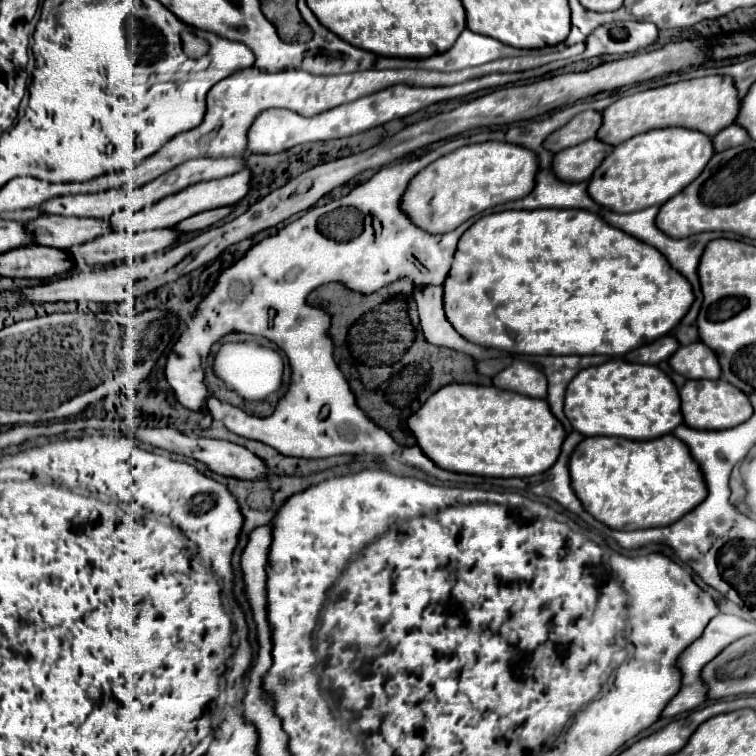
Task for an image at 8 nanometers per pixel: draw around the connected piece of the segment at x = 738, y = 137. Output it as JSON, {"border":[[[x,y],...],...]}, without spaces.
{"border":[[[732,124],[722,132],[718,132],[716,136],[712,136],[712,146],[714,146],[714,152],[722,152],[728,148],[734,148],[736,144],[744,144],[744,140],[748,140],[746,130],[740,128],[738,124]]]}

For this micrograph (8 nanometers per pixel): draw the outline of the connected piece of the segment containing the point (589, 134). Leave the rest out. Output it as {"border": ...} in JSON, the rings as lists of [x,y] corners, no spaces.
{"border":[[[586,110],[576,114],[566,126],[558,128],[544,140],[544,148],[550,152],[560,152],[564,148],[576,146],[584,140],[590,140],[596,136],[598,128],[602,124],[602,114],[596,110]]]}

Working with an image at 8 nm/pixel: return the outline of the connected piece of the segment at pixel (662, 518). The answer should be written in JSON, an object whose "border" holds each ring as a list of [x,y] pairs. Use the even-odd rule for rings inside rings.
{"border":[[[676,436],[656,440],[584,438],[568,460],[570,484],[584,510],[612,530],[642,530],[670,526],[706,498],[700,466]]]}

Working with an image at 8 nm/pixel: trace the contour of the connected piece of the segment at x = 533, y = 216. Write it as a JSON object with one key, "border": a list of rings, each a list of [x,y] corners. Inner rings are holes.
{"border":[[[506,210],[484,216],[462,234],[454,254],[454,264],[444,280],[444,312],[462,338],[468,338],[470,342],[484,348],[496,348],[510,354],[528,354],[528,356],[570,356],[570,354],[624,356],[634,348],[640,348],[660,336],[666,336],[682,320],[692,302],[694,302],[692,286],[684,280],[684,276],[680,276],[680,272],[670,268],[670,264],[664,260],[664,256],[660,256],[660,252],[656,252],[656,248],[628,236],[626,232],[620,232],[618,228],[612,228],[598,214],[584,210]],[[618,240],[622,240],[620,246],[616,244]],[[620,250],[624,254],[622,260],[614,258],[618,256]]]}

